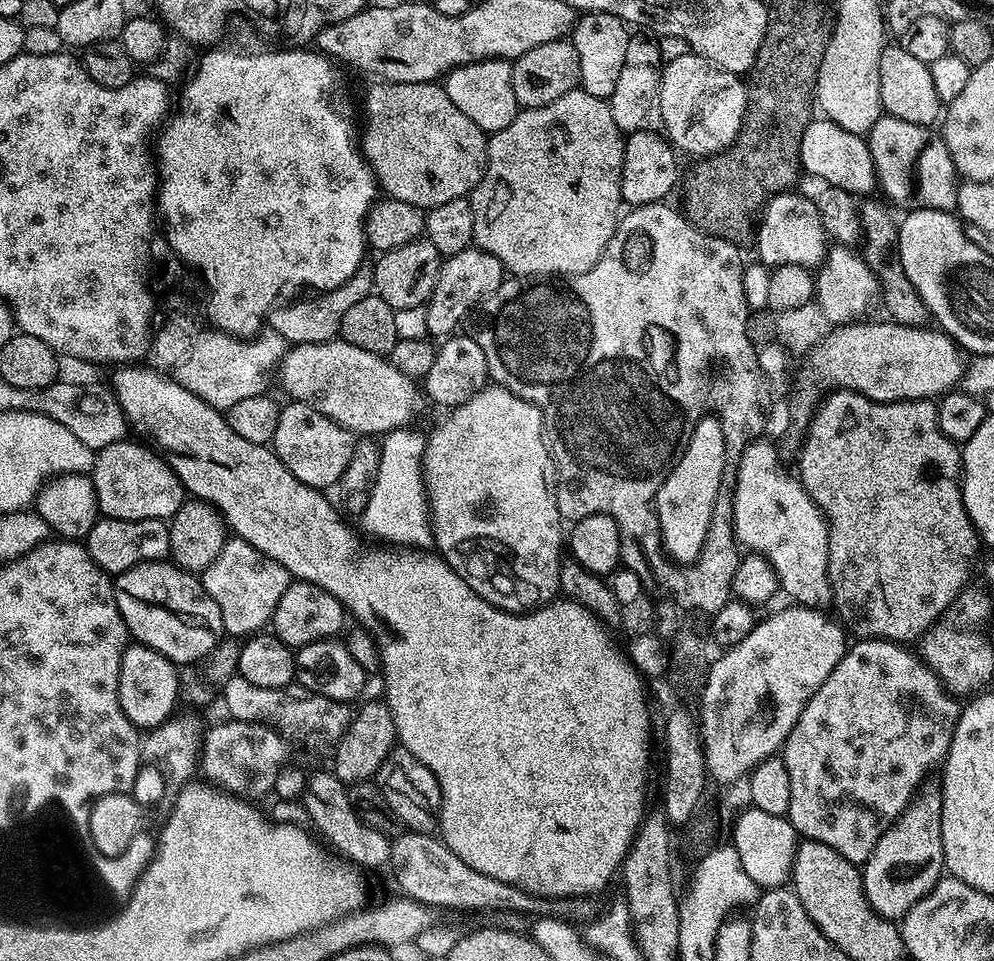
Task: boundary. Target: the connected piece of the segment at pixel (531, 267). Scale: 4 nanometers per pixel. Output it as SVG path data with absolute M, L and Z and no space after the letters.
M577 86L570 90L570 94L562 94L558 102L550 102L550 106L525 108L517 111L516 116L502 130L488 136L488 165L484 167L484 177L470 194L472 209L474 210L474 241L480 246L496 246L500 244L496 257L498 262L513 277L517 276L577 276L590 270L598 258L606 250L610 238L616 232L618 217L622 212L620 199L620 179L622 178L622 158L624 157L625 137L618 130L614 122L614 114L610 114L608 100L603 96L595 96L585 92L583 87Z

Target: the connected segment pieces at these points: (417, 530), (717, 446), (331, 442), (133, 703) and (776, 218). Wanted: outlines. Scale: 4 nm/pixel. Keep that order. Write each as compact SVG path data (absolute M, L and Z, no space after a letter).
M411 427L395 428L383 437L379 445L380 461L377 474L367 491L360 520L372 536L385 540L388 546L407 546L412 550L428 550L433 547L432 522L428 489L424 487L423 435L412 432Z
M701 416L698 426L694 426L694 434L690 434L690 446L686 446L682 458L678 458L674 470L670 470L656 495L654 507L660 523L660 542L663 551L677 565L687 566L700 557L706 542L706 530L710 530L712 515L718 510L716 499L720 496L720 483L724 480L724 455L728 452L724 436L726 429L720 423L719 416Z
M288 402L280 409L278 430L274 434L271 447L276 457L290 470L290 474L294 474L294 478L311 488L328 490L331 484L332 487L339 485L343 478L350 462L353 443L353 433L341 424L335 424L309 404Z
M132 642L125 647L118 674L118 698L124 716L130 718L137 729L151 730L166 723L178 708L179 678L177 665L166 659L161 652Z
M785 190L769 199L762 208L762 219L754 232L759 263L777 268L783 264L797 264L815 269L826 256L826 237L822 218L818 218L815 199L795 196L795 191Z

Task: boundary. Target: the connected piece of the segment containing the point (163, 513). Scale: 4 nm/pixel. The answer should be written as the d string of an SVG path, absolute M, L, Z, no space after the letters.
M128 438L119 440L95 453L90 475L96 491L96 501L100 507L99 515L119 520L171 521L175 512L184 505L186 499L184 483L176 477L176 472L168 465L167 459L163 455L157 454L151 447L143 448L142 445L131 444L130 441L131 439Z

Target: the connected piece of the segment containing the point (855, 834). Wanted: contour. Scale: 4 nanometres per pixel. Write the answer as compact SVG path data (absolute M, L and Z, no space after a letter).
M871 638L861 639L859 642L856 642L856 645L849 647L847 651L845 651L844 657L838 662L838 666L834 666L834 670L830 674L830 678L826 678L826 682L822 682L822 686L815 692L810 698L810 702L806 702L806 706L802 710L802 714L798 718L798 722L794 726L794 730L790 730L790 734L784 740L784 747L782 749L782 759L784 765L786 766L786 774L790 774L790 810L788 811L787 818L791 824L796 827L797 833L803 839L806 840L820 840L826 846L830 846L834 850L838 850L838 854L842 854L842 858L846 858L851 862L851 864L855 864L857 866L863 865L864 861L867 860L868 856L874 850L874 846L878 842L878 838L882 838L882 834L888 828L892 827L893 824L896 823L896 820L902 815L902 813L907 810L909 804L912 803L914 797L921 791L920 783L924 780L924 775L927 774L928 771L931 770L932 767L943 765L944 758L947 756L948 751L950 750L950 742L954 738L954 730L956 729L956 723L958 722L958 718L960 717L962 708L958 703L956 705L957 697L953 695L953 693L949 692L944 681L937 676L934 669L929 668L928 665L924 662L923 659L919 655L916 656L912 652L907 652L905 645L903 643L897 642L895 640L874 640Z

